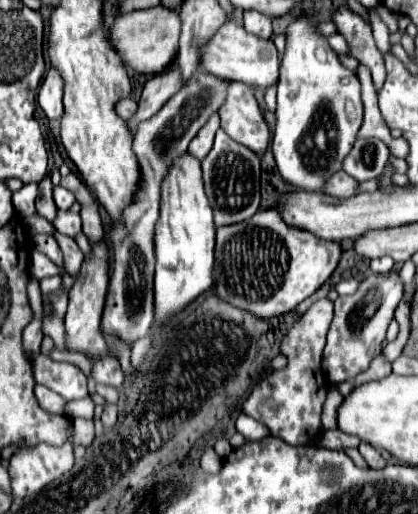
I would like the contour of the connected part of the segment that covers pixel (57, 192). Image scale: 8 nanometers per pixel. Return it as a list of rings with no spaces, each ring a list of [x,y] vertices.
[[[54,187],[54,201],[56,201],[58,209],[70,209],[74,205],[76,197],[64,187]]]

